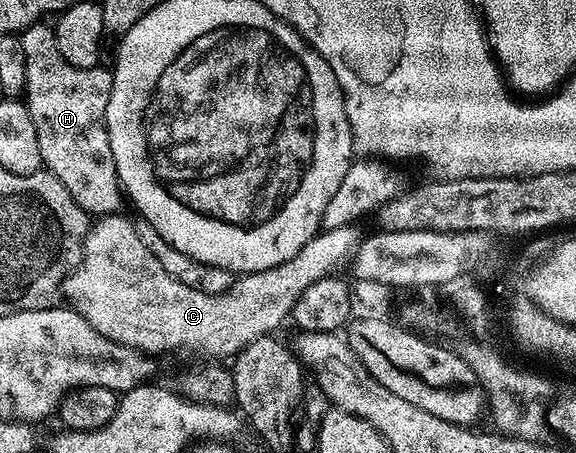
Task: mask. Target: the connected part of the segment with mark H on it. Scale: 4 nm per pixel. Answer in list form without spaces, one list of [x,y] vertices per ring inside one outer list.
[[[45,22],[30,24],[20,33],[20,38],[23,58],[27,58],[27,82],[23,99],[29,107],[31,122],[35,122],[44,171],[55,174],[55,178],[59,178],[59,182],[67,186],[67,194],[71,194],[71,198],[75,198],[75,202],[79,202],[79,206],[88,212],[90,217],[100,218],[120,213],[123,189],[121,181],[117,178],[117,167],[111,154],[111,142],[105,129],[107,102],[113,85],[112,75],[93,76],[97,74],[87,74],[86,69],[71,66],[71,62],[67,62],[63,54],[59,54],[56,31],[50,25],[48,28]]]

